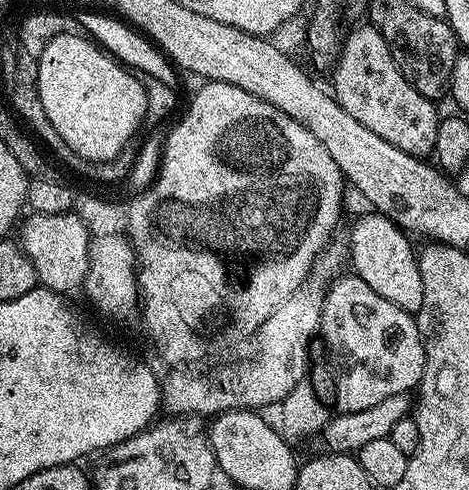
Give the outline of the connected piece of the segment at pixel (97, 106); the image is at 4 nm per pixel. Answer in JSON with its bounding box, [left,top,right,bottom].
[37,33,145,161]

